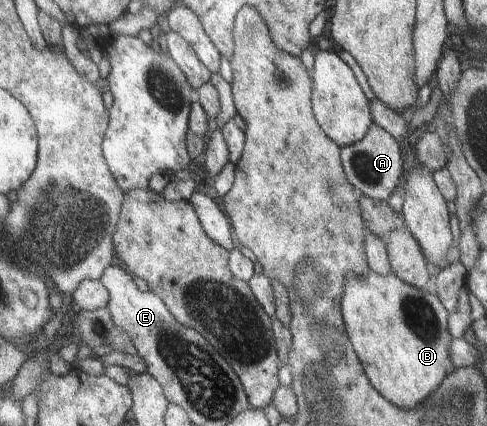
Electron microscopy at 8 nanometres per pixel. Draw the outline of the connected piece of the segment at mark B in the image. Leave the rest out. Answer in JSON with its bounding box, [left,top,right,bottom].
[344,270,451,409]

